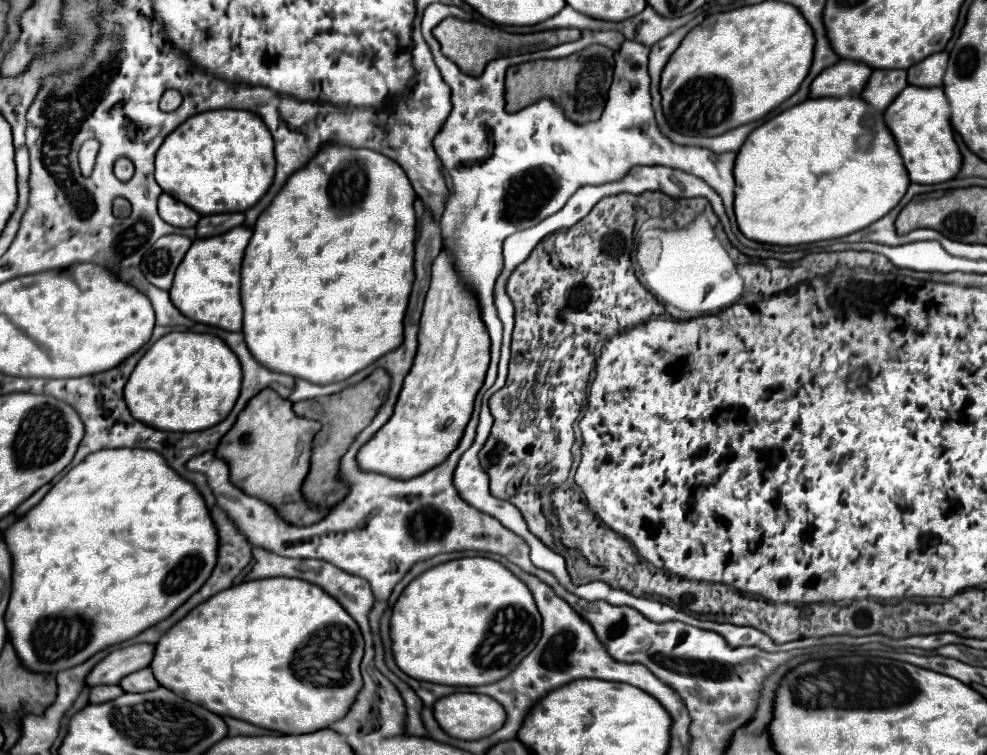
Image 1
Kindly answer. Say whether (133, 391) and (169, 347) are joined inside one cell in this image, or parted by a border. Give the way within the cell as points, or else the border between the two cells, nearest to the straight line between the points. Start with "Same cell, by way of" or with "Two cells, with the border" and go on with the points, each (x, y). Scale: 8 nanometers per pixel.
Same cell, by way of (149, 371)

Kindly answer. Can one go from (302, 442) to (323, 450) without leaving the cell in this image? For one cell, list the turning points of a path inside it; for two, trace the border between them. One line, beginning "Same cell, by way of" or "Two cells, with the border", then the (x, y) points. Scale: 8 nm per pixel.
Two cells, with the border (293, 403), (292, 410), (298, 416), (314, 419), (323, 424), (320, 434), (313, 441), (311, 468), (303, 483), (302, 492), (313, 505), (333, 507)

